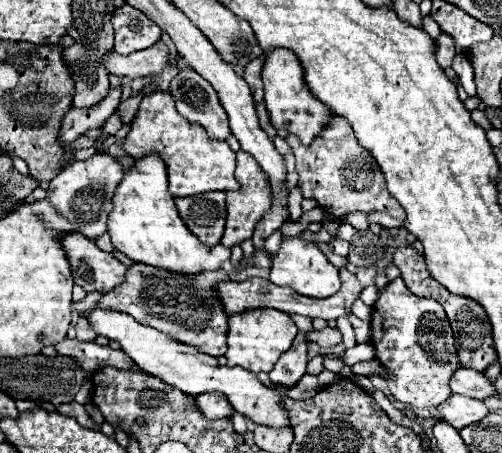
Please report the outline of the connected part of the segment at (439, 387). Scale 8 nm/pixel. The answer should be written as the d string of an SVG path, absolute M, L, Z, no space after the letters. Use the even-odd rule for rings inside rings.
M396 278L380 290L372 316L372 326L376 324L384 328L382 338L376 338L374 346L376 360L390 372L390 394L416 408L434 408L446 400L446 396L450 396L448 380L460 362L450 322L438 300L412 294L404 280Z

